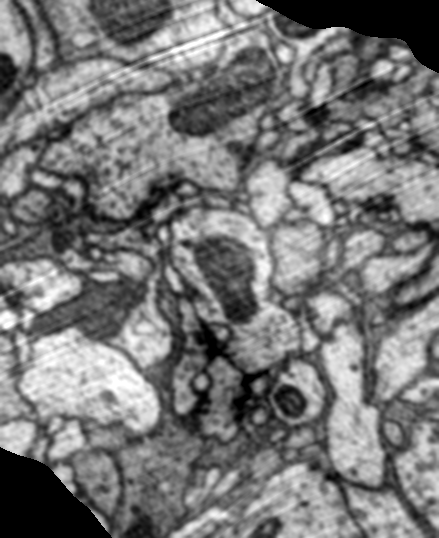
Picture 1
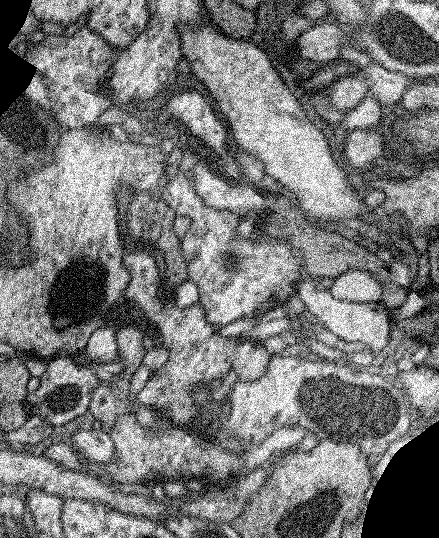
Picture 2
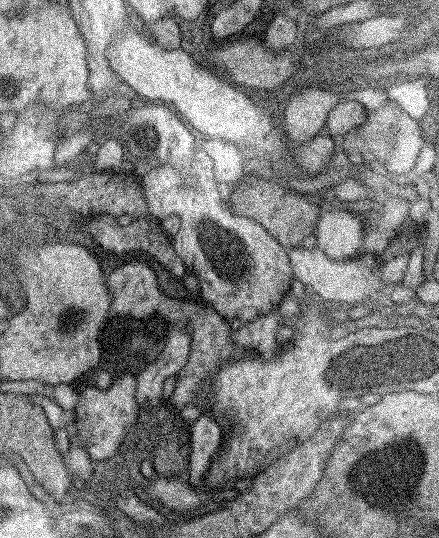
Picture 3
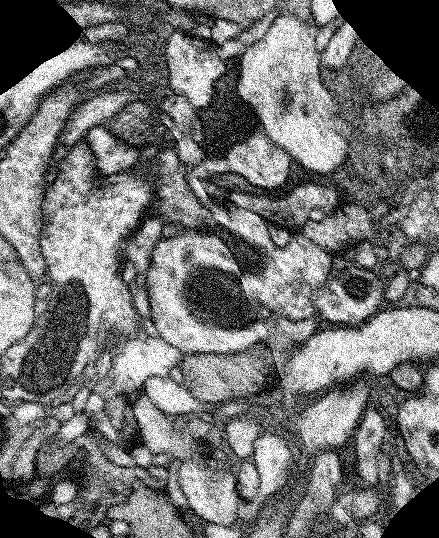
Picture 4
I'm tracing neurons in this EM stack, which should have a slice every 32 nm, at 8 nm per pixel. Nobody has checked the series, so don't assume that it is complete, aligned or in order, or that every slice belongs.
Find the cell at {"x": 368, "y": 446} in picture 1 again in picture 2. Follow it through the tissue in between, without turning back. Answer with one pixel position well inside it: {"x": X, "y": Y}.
{"x": 270, "y": 125}

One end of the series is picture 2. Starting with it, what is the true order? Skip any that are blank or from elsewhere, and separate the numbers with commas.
2, 3, 4, 1

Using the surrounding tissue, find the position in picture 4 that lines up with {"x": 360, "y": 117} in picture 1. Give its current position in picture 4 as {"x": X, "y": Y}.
{"x": 112, "y": 455}

